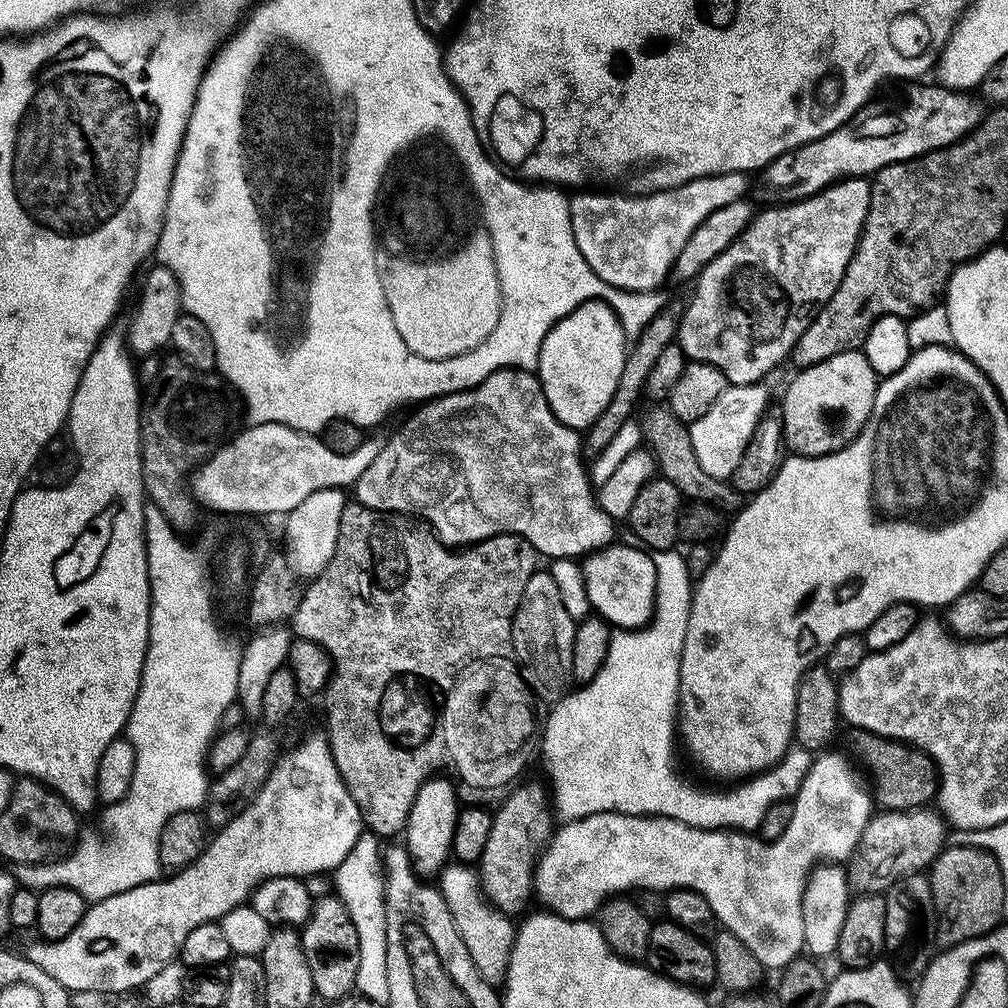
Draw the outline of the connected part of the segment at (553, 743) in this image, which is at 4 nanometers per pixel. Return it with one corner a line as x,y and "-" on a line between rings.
660,554
655,557
656,562
656,603
652,609
652,618
643,628
631,630
616,630
612,633
610,650
606,654
606,662
602,670
598,670
596,677
588,684
569,691
563,700
551,705
548,721
544,724
544,768
548,771
547,783
550,785
550,800
554,805
554,812
561,821
580,820
583,816
598,814
599,812
620,812
624,816
668,816
671,820
677,820
683,824
689,824
695,828
719,828
721,830
756,830
759,829
766,810
770,810
772,804
783,800
791,801
796,792
802,786
806,774
812,768
814,756
807,748
793,746
783,758
766,772
759,773
751,778
745,778
733,783
725,792
711,792
708,788
699,788
696,784
684,780
682,773
676,769
672,761
672,747
678,744
678,705
680,702
680,659
682,658
682,646
686,642
686,626
692,609
692,593
694,591
694,576
680,569
680,564
674,557

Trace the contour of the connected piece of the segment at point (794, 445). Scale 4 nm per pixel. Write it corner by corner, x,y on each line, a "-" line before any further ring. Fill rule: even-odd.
863,351
839,352
817,364
799,369
800,372
788,384
784,392
784,442
797,456
828,456
848,447
857,434
866,426
874,406
874,394
878,377

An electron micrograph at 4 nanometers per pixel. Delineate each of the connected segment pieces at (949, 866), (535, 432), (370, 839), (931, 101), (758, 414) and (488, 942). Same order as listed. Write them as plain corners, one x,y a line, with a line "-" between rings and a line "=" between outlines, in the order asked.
945,847
932,861
926,877
932,908
936,911
936,940
941,949
985,936
1001,923
1000,915
1005,911
1002,898
1006,886
996,859
982,848
959,847
=
503,368
490,374
490,378
486,378
486,382
478,386
438,396
434,400
425,400
416,410
417,412
388,441
386,439
383,441
378,458
374,458
374,462
370,462
370,466
366,466
366,470
362,470
362,474
356,479
355,503
359,507
372,508
375,512
398,512
405,516
419,518
425,525
434,529
443,544
449,546
476,544
479,540
509,532
529,540
541,557
583,558
598,548
608,547
617,539
617,525
611,516
600,511
600,505
594,495
594,485
590,479
589,469
586,467
585,457
582,455
581,433
577,429
558,422
554,410
550,410
546,402
546,394
540,385
540,377
535,371
523,368
=
362,834
358,842
342,858
334,870
335,895
340,897
358,930
358,974
355,991
373,1000
378,1006
388,999
386,982
386,906
384,905
384,869
382,867
382,844
375,835
=
909,83
905,87
908,89
889,108
873,103
838,126
838,130
783,152
762,169
765,194
773,196
776,202
805,200
837,180
854,176
868,178
880,168
903,160
917,160
922,154
957,144
980,125
985,109
980,109
981,101
976,101
967,91
933,84
=
762,384
728,385
707,414
689,425
691,446
707,474
725,481
734,474
749,438
756,432
758,422
767,411
770,401
764,387
=
459,862
449,863
438,877
438,887
466,950
470,950
474,966
478,966
478,974
482,974
488,984
499,985
508,970
508,959
512,953
512,943
516,940
517,925
511,924
508,921
511,919
505,913
499,912
480,891
480,873
475,867

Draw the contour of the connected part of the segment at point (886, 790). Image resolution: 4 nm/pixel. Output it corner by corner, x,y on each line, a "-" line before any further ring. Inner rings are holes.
852,730
848,740
852,743
851,755
868,767
868,772
876,783
874,800
881,809
889,812
910,812
913,808
922,808
935,801
938,787
936,763
919,748
863,730

